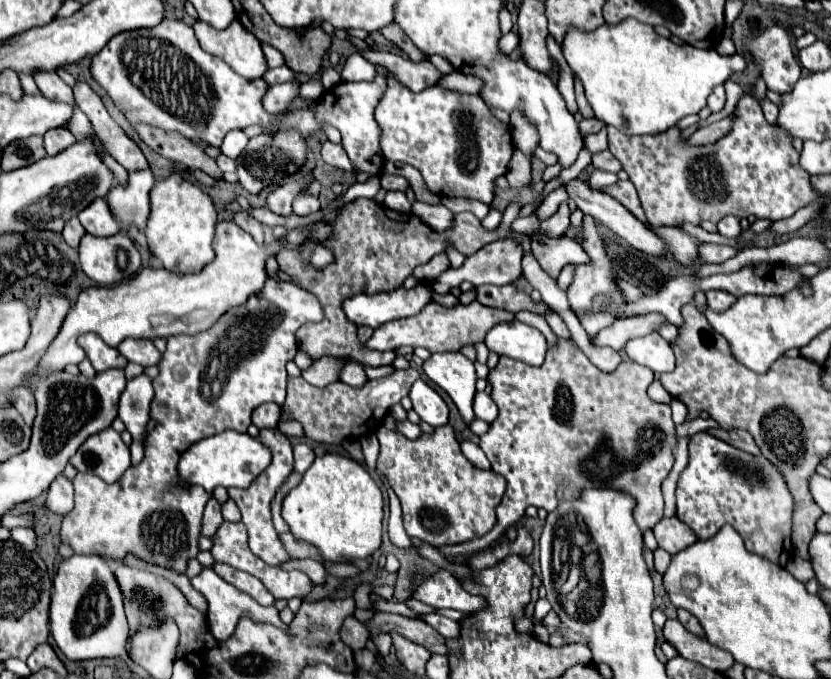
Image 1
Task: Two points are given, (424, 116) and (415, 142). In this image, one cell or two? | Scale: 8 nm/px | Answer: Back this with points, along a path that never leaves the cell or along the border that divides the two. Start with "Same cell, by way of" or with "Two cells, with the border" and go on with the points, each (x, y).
Same cell, by way of (426, 135)

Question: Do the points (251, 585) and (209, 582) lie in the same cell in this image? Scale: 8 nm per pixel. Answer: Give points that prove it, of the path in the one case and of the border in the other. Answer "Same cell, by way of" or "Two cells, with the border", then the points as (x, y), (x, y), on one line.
Two cells, with the border (213, 569), (225, 582), (229, 582), (235, 588), (250, 594), (259, 604), (268, 607), (275, 605)

